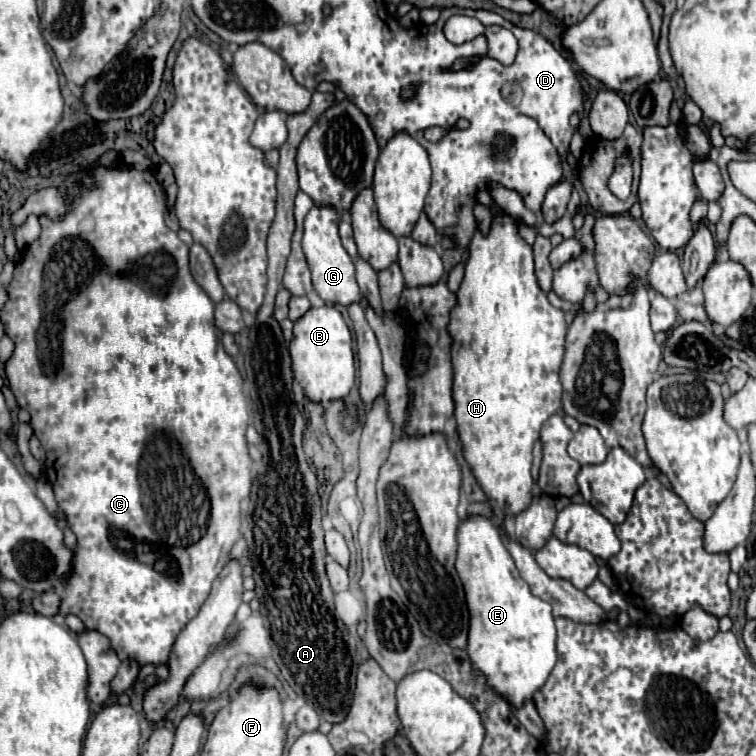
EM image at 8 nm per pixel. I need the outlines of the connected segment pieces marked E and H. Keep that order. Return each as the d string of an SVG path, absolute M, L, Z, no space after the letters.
M473 516L461 520L457 534L457 574L465 588L467 608L469 608L469 636L467 636L467 654L471 668L481 672L487 680L487 686L505 698L513 708L521 708L523 702L533 700L533 694L545 684L555 662L555 624L551 614L551 604L533 596L529 586L519 576L515 562L505 548L499 532L485 516Z
M495 216L487 236L479 230L475 232L469 244L469 260L465 262L465 278L457 292L457 304L451 310L447 332L453 340L453 402L463 456L485 496L501 504L505 516L517 516L533 498L531 452L533 444L539 440L541 424L561 408L561 384L557 372L565 352L567 322L565 314L553 308L545 292L541 292L535 278L533 248L519 236L517 222L511 216Z

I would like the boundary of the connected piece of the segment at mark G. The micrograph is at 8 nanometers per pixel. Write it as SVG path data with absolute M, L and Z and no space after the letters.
M311 208L305 216L305 232L303 232L303 252L311 270L311 280L315 292L321 296L323 302L349 306L361 300L359 286L355 282L355 266L351 256L345 252L339 240L339 214L333 208Z

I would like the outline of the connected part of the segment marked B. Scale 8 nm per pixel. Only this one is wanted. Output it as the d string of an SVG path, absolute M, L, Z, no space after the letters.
M335 306L311 308L301 320L297 320L289 352L293 360L293 376L311 402L321 404L325 400L341 400L351 392L355 384L351 332Z

